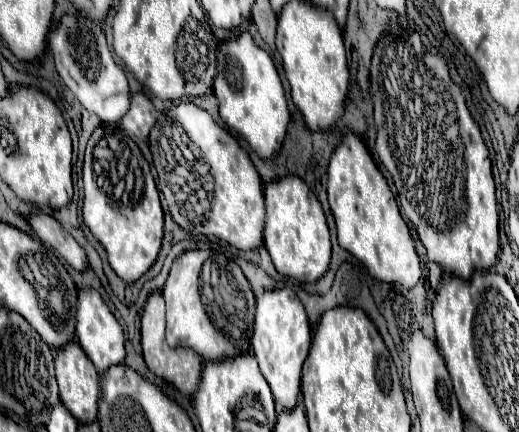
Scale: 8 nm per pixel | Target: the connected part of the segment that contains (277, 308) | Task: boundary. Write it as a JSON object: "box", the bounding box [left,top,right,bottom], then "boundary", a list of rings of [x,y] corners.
{"box":[251,288,311,412],"boundary":[[[289,288],[267,290],[257,298],[251,346],[259,362],[259,370],[273,392],[275,410],[277,412],[291,410],[297,404],[301,392],[301,368],[311,346],[311,328],[307,322],[307,314],[293,290]]]}

